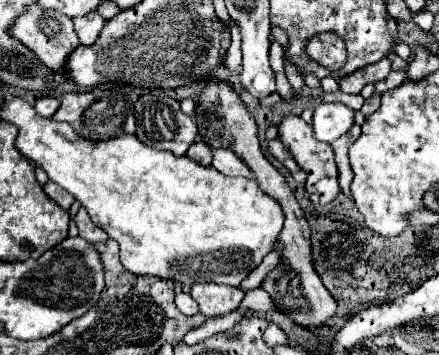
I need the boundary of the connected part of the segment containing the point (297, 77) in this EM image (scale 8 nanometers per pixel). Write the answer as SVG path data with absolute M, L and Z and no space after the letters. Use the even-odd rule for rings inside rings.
M285 55L284 59L285 74L289 83L291 84L291 87L295 90L301 90L305 85L303 77L299 73L297 67L287 61Z

